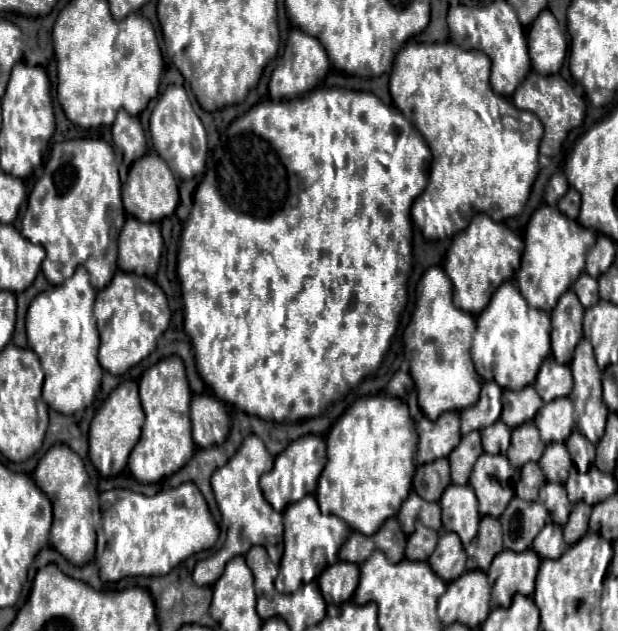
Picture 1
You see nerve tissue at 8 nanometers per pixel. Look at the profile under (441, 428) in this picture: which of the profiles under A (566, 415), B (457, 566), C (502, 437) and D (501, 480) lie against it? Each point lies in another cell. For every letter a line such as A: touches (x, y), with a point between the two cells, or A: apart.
A: apart
B: apart
C: apart
D: apart

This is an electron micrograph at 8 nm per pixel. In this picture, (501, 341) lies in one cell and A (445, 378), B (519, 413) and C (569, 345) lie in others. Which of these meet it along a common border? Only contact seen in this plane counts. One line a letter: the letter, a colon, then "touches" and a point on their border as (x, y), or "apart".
A: touches (470, 352)
B: touches (518, 389)
C: touches (550, 333)

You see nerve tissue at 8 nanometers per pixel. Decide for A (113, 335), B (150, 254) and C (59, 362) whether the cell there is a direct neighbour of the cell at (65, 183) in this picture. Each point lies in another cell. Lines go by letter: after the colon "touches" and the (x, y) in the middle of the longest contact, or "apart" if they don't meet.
A: touches (110, 281)
B: touches (117, 247)
C: touches (74, 272)

